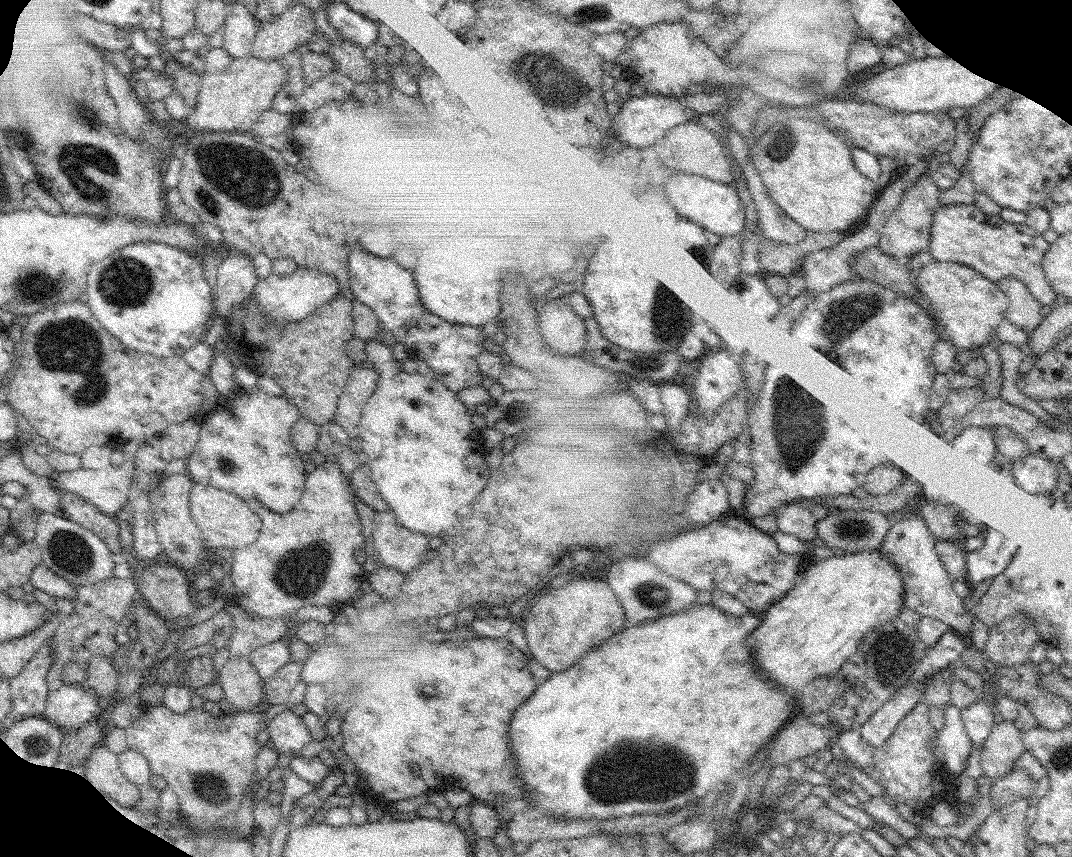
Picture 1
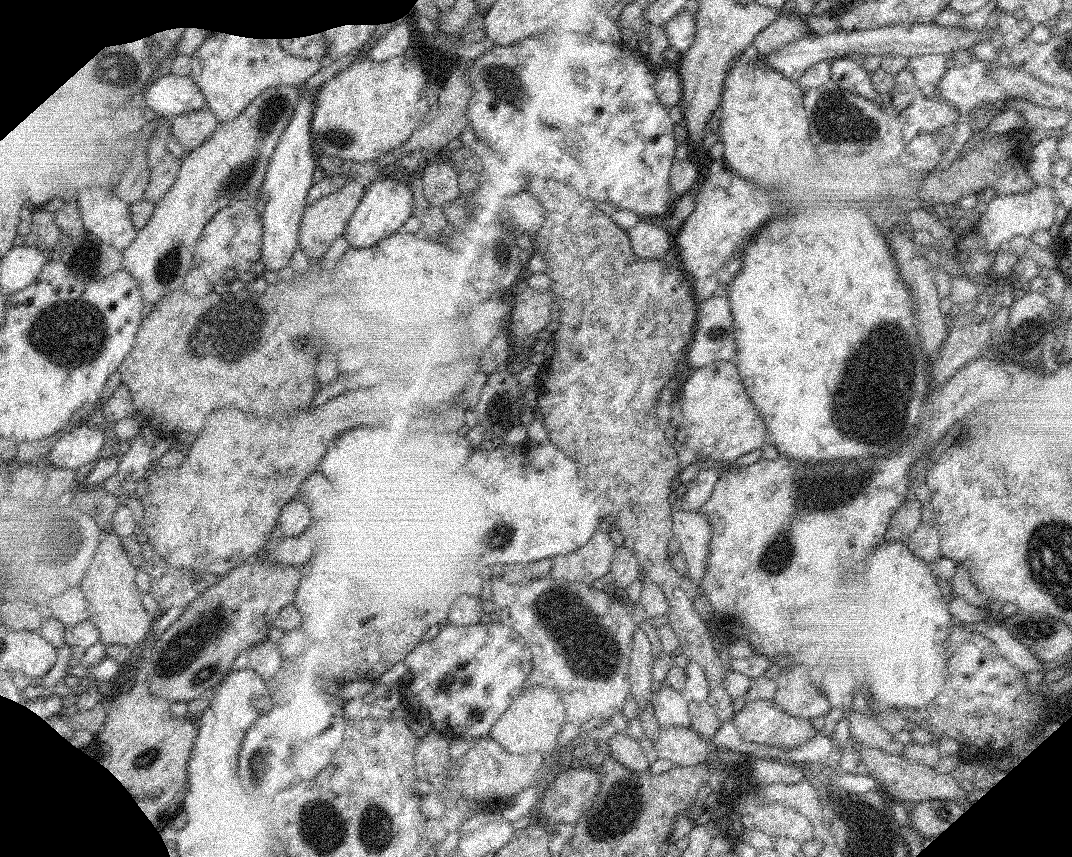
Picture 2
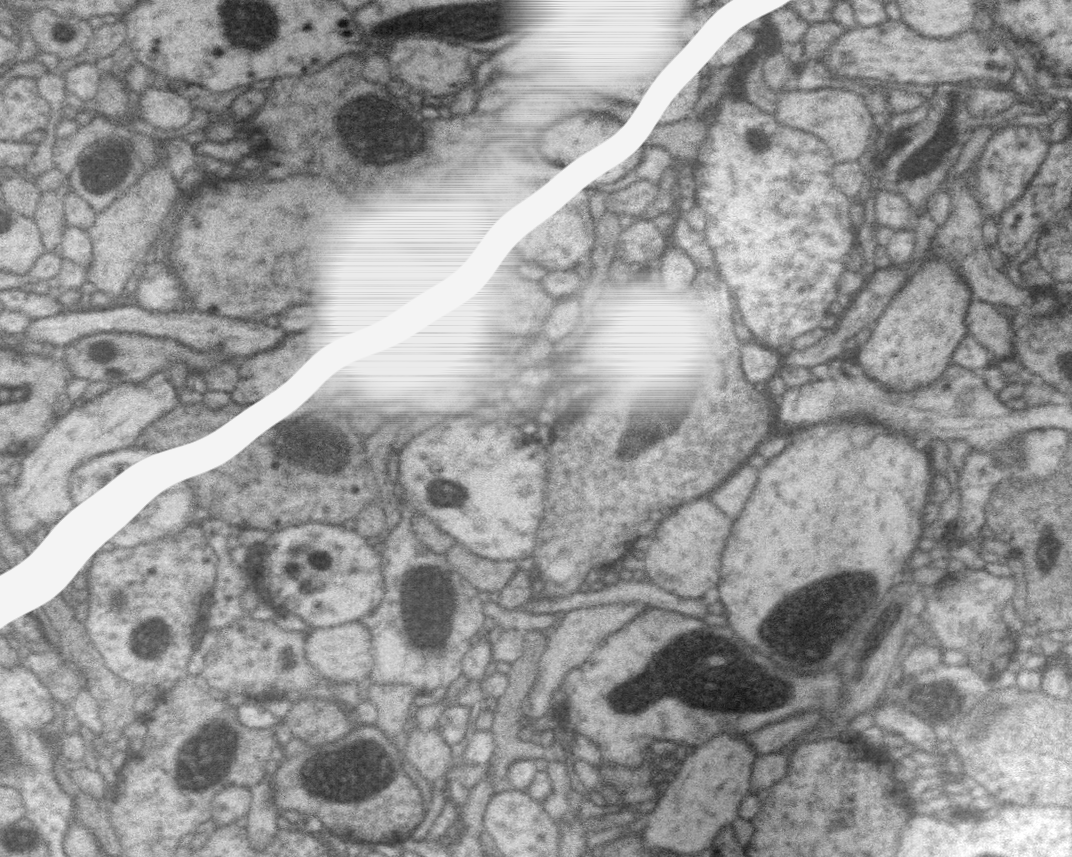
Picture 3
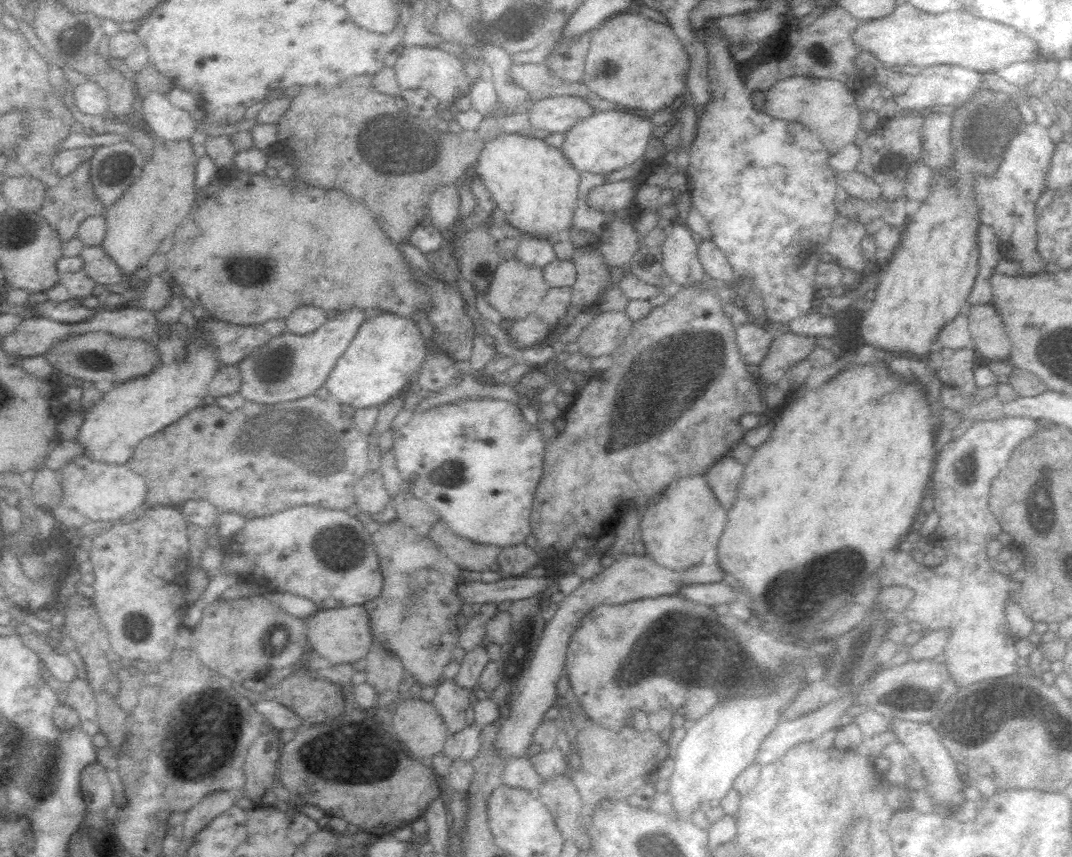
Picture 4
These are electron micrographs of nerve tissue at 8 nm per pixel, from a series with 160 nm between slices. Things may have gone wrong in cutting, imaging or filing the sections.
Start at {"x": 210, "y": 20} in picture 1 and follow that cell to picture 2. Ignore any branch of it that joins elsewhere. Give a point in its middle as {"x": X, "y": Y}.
{"x": 18, "y": 614}

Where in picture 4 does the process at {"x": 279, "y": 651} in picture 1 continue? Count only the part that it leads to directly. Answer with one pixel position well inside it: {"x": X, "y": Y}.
{"x": 451, "y": 702}

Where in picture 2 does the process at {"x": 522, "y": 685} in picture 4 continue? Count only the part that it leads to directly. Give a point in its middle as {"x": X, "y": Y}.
{"x": 694, "y": 532}

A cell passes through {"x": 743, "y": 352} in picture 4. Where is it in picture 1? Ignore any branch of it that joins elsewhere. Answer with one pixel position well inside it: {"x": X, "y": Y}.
{"x": 707, "y": 502}

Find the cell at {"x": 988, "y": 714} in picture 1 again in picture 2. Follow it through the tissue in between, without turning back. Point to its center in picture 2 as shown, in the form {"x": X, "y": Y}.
{"x": 928, "y": 70}

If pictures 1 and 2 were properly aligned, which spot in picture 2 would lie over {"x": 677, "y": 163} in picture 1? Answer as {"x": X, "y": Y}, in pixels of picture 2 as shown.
{"x": 330, "y": 251}

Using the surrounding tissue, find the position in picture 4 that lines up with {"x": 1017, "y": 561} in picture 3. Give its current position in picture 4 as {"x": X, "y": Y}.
{"x": 1015, "y": 558}

